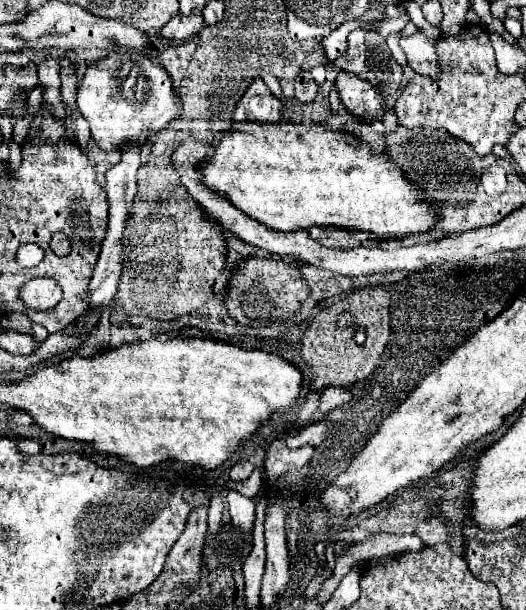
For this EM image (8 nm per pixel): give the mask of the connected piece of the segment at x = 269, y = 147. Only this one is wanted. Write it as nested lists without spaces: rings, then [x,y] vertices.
[[[243,122],[242,128],[243,134],[232,134],[230,138],[228,138],[228,134],[224,134],[224,138],[216,144],[214,154],[208,160],[200,162],[196,166],[196,172],[202,176],[200,182],[204,186],[208,186],[210,190],[216,190],[224,198],[228,198],[238,210],[242,210],[244,214],[256,218],[258,222],[266,224],[272,230],[294,232],[294,230],[310,228],[310,226],[318,224],[318,226],[342,226],[342,228],[350,228],[350,230],[366,230],[366,232],[376,234],[376,238],[400,238],[400,236],[414,234],[414,232],[426,232],[438,220],[438,217],[434,214],[434,210],[432,210],[432,206],[428,204],[428,196],[424,192],[420,192],[418,188],[414,188],[414,184],[404,178],[404,172],[398,168],[398,164],[394,164],[392,160],[376,154],[366,142],[360,142],[358,138],[354,138],[354,136],[350,136],[346,132],[332,132],[332,130],[326,130],[324,126],[314,124],[314,122],[280,122],[275,124]]]

